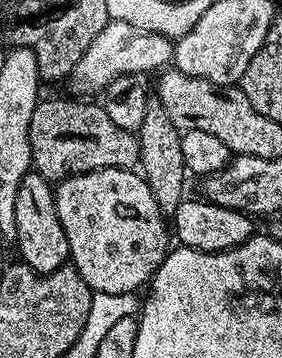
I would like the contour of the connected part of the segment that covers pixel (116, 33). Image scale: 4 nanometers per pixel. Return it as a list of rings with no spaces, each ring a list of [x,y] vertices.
[[[109,18],[102,33],[98,33],[98,37],[90,41],[90,49],[82,53],[82,59],[72,70],[71,82],[76,82],[82,90],[88,91],[91,87],[107,88],[119,75],[143,76],[144,71],[159,72],[173,62],[173,46],[173,40],[166,36]]]

